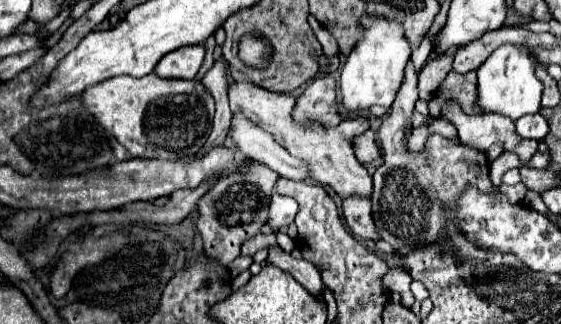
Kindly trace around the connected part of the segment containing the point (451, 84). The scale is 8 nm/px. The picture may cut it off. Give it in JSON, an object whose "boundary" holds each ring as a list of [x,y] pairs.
{"boundary":[[[475,70],[469,74],[449,72],[447,78],[437,88],[435,96],[429,100],[429,114],[439,118],[441,106],[449,98],[457,100],[467,114],[481,114],[481,110],[477,108],[477,76],[475,76]]]}

